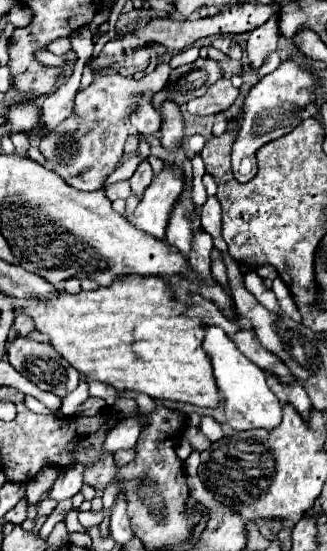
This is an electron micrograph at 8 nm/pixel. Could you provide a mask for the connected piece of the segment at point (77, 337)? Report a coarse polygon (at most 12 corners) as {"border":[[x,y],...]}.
{"border":[[161,278],[31,300],[73,368],[203,408],[223,396],[203,350],[223,328],[283,384],[251,320],[175,300]]}

